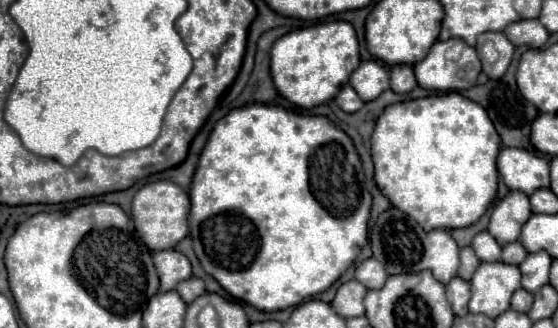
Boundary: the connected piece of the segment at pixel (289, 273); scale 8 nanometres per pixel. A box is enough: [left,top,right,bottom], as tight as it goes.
[189,104,372,312]

